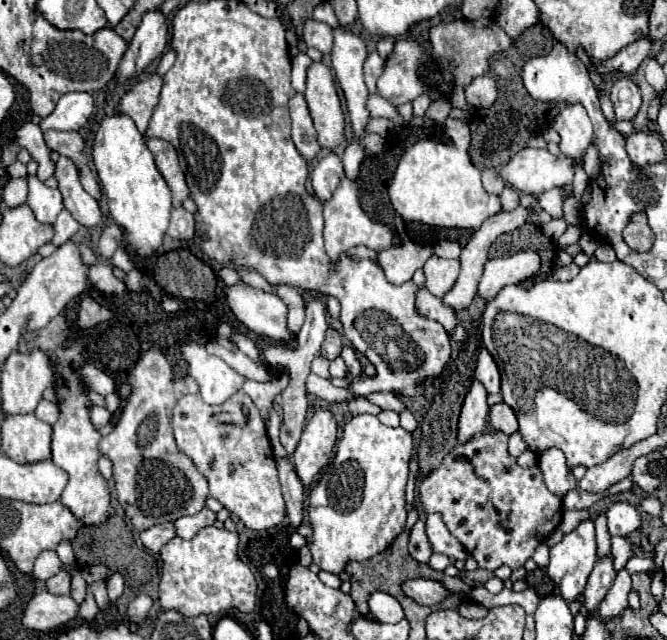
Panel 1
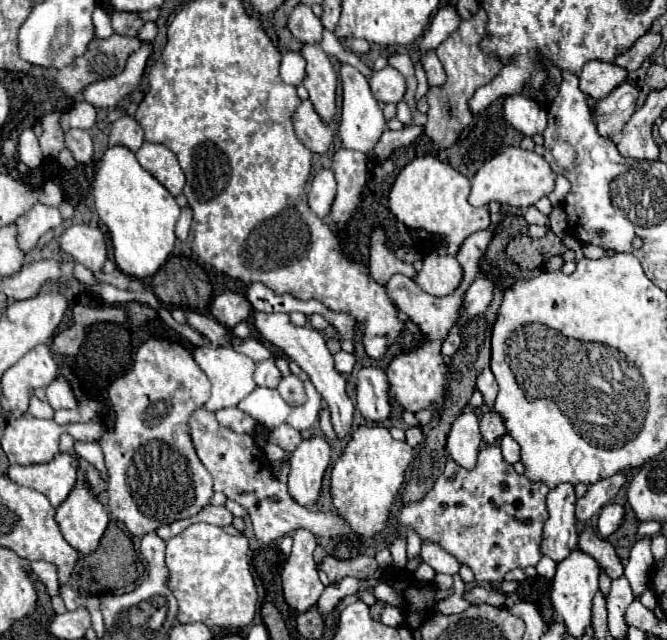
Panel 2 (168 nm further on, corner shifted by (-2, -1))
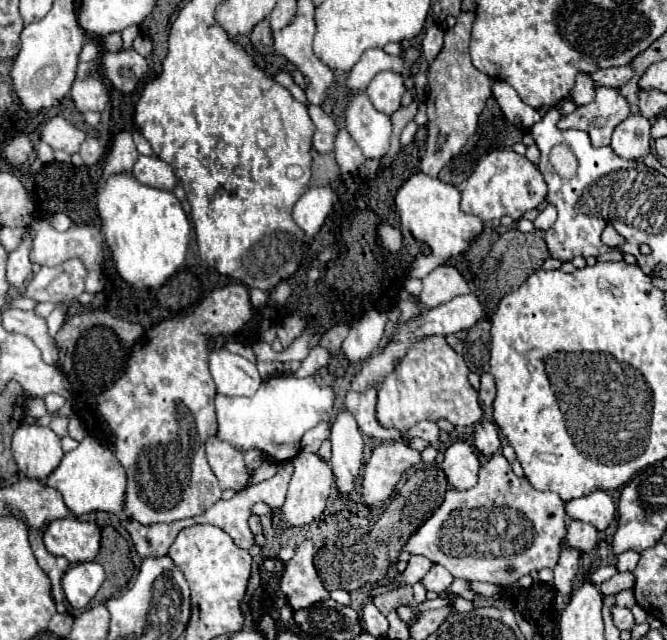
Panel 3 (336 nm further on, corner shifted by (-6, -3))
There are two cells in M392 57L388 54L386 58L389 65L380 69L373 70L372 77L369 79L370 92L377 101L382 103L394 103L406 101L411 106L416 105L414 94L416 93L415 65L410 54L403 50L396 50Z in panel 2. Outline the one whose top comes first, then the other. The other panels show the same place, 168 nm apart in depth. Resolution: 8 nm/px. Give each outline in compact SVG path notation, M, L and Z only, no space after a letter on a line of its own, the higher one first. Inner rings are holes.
M396 50L401 53L396 53L392 57L388 54L386 58L391 67L395 67L397 71L402 73L406 81L406 91L403 97L403 100L406 101L406 104L411 106L412 104L416 105L416 99L414 94L416 93L416 77L415 77L415 65L414 61L411 59L410 54L406 54L403 50Z
M386 65L380 70L373 70L369 79L370 92L377 101L397 104L403 100L406 91L406 81L395 67Z

